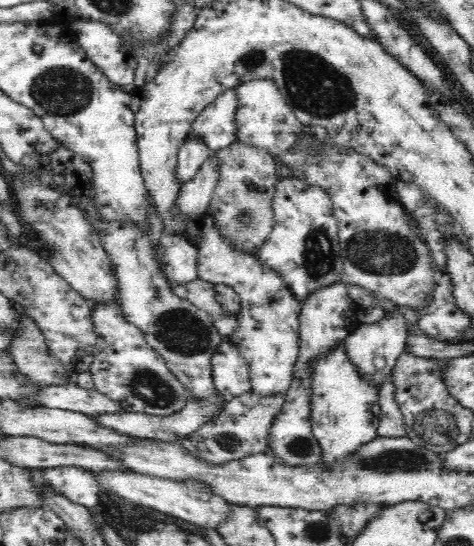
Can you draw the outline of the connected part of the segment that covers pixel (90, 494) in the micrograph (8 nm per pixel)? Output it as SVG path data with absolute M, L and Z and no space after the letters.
M74 466L55 467L47 470L47 484L51 484L60 494L86 508L100 504L101 488L97 476L87 469Z

